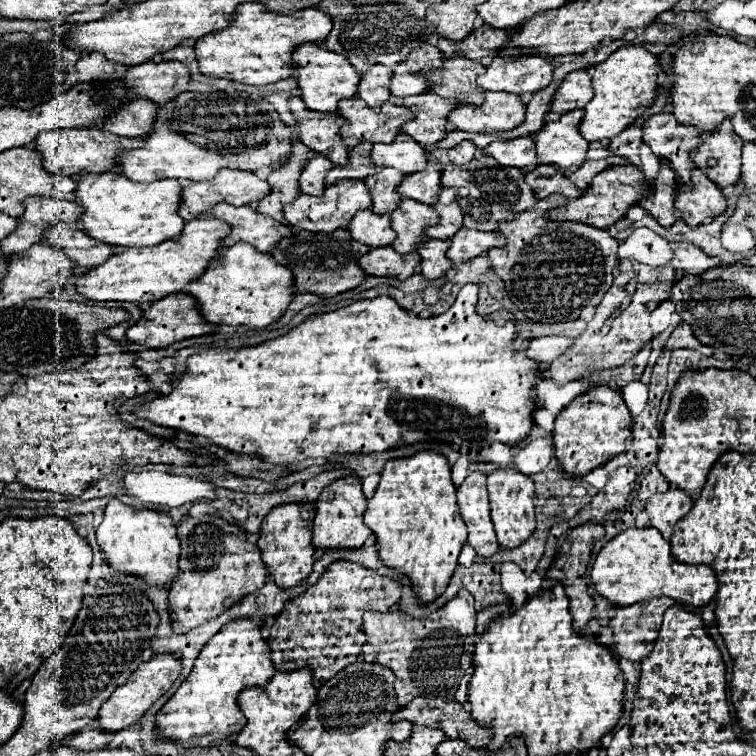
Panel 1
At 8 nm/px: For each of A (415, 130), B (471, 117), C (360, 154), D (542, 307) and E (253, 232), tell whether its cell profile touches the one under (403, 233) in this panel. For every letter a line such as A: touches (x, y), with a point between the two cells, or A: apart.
A: apart
B: apart
C: apart
D: apart
E: apart

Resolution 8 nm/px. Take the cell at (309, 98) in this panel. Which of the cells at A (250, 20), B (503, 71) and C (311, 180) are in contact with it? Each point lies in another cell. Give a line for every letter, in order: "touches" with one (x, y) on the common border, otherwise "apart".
A: touches (295, 48)
B: apart
C: apart

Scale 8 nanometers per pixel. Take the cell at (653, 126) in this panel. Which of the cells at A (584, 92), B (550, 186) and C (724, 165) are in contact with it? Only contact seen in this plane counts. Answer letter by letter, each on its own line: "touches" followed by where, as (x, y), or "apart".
A: apart
B: apart
C: touches (695, 149)

